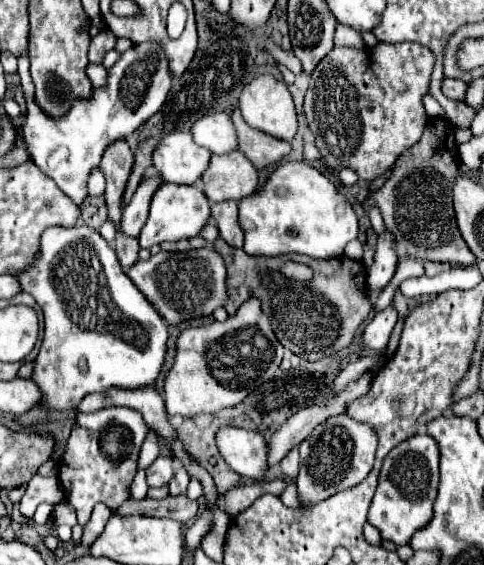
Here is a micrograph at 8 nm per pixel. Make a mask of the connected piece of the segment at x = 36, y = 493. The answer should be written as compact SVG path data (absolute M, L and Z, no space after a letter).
M35 474L21 498L21 504L19 504L19 510L21 514L25 514L27 518L33 516L35 508L43 502L47 504L57 504L63 500L63 488L59 484L59 478L43 478L39 474Z

